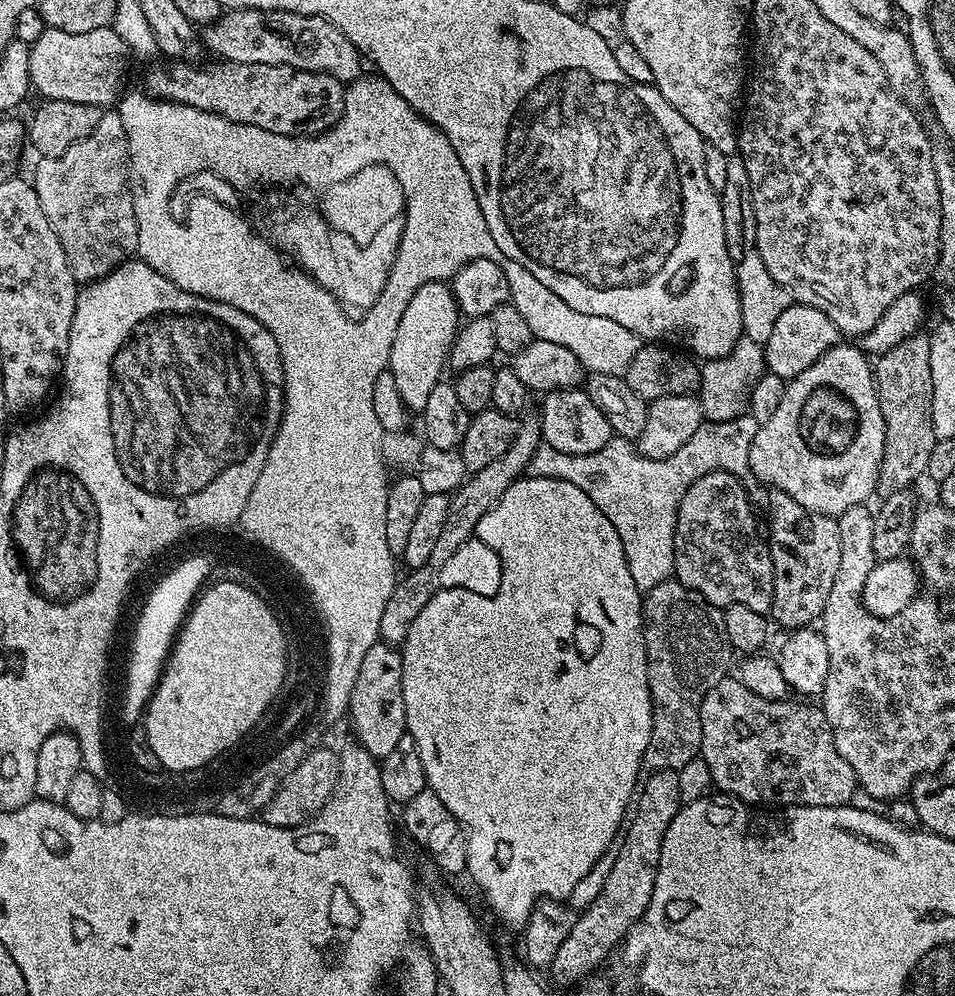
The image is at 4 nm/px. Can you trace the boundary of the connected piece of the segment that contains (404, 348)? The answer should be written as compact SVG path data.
M435 280L423 284L410 298L410 306L406 306L406 314L402 314L402 322L398 322L398 334L394 334L394 342L390 350L387 371L394 374L394 382L398 382L398 392L402 394L402 402L410 410L422 410L426 401L434 391L434 386L441 383L443 372L446 372L448 352L460 330L462 315L458 298L447 283Z

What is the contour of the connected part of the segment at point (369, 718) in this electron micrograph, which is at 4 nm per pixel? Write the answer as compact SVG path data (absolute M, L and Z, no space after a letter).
M377 642L362 658L356 685L348 703L355 739L368 753L383 758L406 735L406 702L402 698L402 658L393 645Z

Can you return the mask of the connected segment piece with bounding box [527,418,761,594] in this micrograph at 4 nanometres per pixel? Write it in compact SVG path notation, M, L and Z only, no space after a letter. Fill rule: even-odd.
M739 418L724 421L721 424L703 423L698 430L670 458L646 458L636 451L629 441L619 438L612 443L602 446L594 454L562 454L562 450L554 450L550 445L541 443L540 448L534 452L534 458L528 463L528 476L534 478L554 478L562 482L570 482L578 486L606 518L610 518L610 526L618 530L618 538L622 538L622 550L626 554L626 566L630 570L630 578L634 578L634 586L641 594L646 594L654 586L673 579L676 563L676 519L678 506L686 494L688 487L707 472L729 472L735 476L743 477L748 472L750 462L750 446L754 442L754 434L758 434L761 421L751 418Z

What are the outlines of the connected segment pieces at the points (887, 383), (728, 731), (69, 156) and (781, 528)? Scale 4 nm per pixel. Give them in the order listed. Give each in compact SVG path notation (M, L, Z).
M917 334L898 343L888 353L882 353L874 364L876 393L884 419L884 454L876 492L881 497L907 492L919 476L928 471L930 454L936 445L932 417L932 375L930 374L930 344L927 335Z
M725 678L706 695L700 707L702 742L700 756L710 766L713 785L721 793L735 796L749 806L775 806L777 809L798 806L830 806L842 808L851 802L858 785L856 775L838 754L834 734L824 717L823 707L815 703L797 702L795 699L771 700L746 690L738 678Z
M105 111L95 130L70 146L62 155L45 156L35 162L34 187L38 202L42 202L42 210L46 210L46 218L50 218L54 234L58 234L58 242L62 242L62 250L66 250L66 262L76 281L101 280L125 260L137 255L138 222L128 185L128 139L119 111Z
M775 490L767 494L768 508L772 511L768 520L772 523L770 547L774 566L774 598L770 616L787 630L806 628L823 617L826 598L830 598L834 577L838 575L838 562L842 558L838 526L833 517L806 510L806 506L794 502L790 494Z

